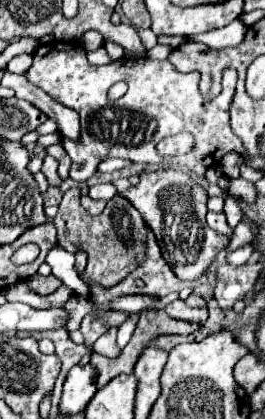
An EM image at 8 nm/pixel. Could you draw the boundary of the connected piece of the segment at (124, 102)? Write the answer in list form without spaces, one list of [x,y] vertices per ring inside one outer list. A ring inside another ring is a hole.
[[[54,40],[52,44],[42,44],[36,48],[34,52],[34,64],[32,68],[26,72],[26,78],[38,86],[40,90],[44,90],[48,96],[52,96],[56,102],[76,110],[80,114],[80,138],[76,142],[68,140],[62,136],[60,144],[64,146],[68,156],[70,156],[72,165],[70,168],[70,178],[76,182],[86,182],[96,170],[100,160],[104,158],[126,158],[132,162],[140,162],[140,164],[162,164],[164,158],[158,156],[156,152],[156,144],[158,140],[166,138],[166,136],[174,136],[178,132],[190,132],[196,140],[194,148],[180,156],[180,164],[188,166],[192,172],[196,172],[196,176],[204,176],[204,172],[210,166],[218,166],[216,162],[220,162],[220,158],[230,152],[236,150],[238,154],[242,152],[240,140],[232,134],[230,130],[230,101],[236,94],[237,72],[236,70],[224,70],[224,82],[222,82],[222,92],[218,98],[214,98],[212,102],[206,102],[200,94],[198,82],[200,82],[200,72],[190,72],[190,74],[180,74],[176,72],[176,68],[164,60],[152,60],[152,58],[120,58],[120,60],[112,60],[110,64],[104,66],[90,66],[90,62],[86,60],[84,48],[78,42],[58,42]],[[116,82],[128,82],[128,92],[116,100],[110,102],[106,98],[106,92],[112,84]]]

